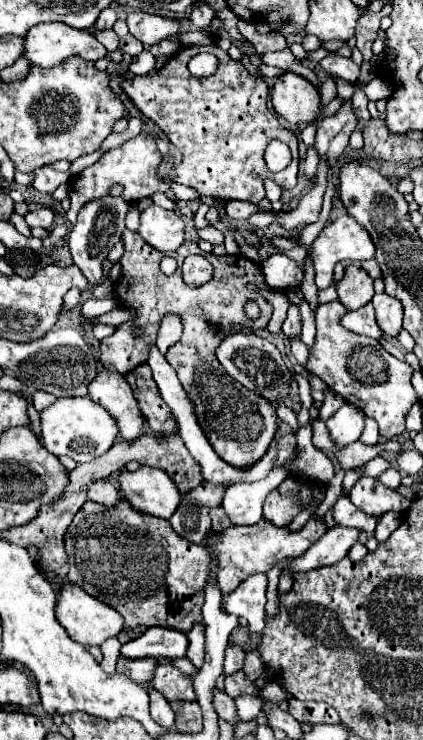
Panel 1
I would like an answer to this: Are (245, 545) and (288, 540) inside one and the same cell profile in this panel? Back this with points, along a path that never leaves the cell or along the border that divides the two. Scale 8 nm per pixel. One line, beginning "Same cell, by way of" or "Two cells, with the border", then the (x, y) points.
Same cell, by way of (266, 543)

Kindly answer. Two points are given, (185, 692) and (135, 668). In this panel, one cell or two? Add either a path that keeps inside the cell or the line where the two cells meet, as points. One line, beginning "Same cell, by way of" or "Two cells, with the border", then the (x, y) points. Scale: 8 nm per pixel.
Two cells, with the border (146, 687), (146, 684), (149, 684), (150, 678), (153, 676), (154, 668), (157, 668), (158, 666)

